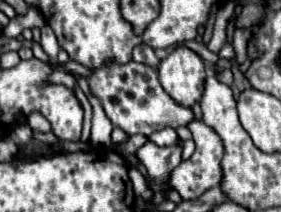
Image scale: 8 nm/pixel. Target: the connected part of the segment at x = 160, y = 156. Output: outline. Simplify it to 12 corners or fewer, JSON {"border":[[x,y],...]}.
{"border":[[182,140],[172,146],[146,142],[136,158],[154,178],[154,190],[180,164]]}

